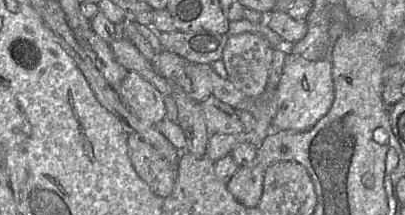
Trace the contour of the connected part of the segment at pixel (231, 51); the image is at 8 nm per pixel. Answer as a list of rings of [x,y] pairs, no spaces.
[[[256,33],[228,37],[221,58],[228,80],[250,97],[261,95],[266,89],[274,49],[266,38]]]

